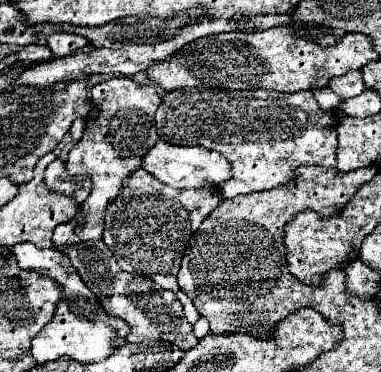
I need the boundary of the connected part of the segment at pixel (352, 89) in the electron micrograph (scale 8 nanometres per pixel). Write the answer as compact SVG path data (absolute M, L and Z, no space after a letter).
M351 70L351 72L347 72L347 74L339 76L339 78L333 78L333 80L329 82L329 88L331 88L337 96L341 96L343 100L361 94L361 92L365 90L363 80L361 80L361 70Z

